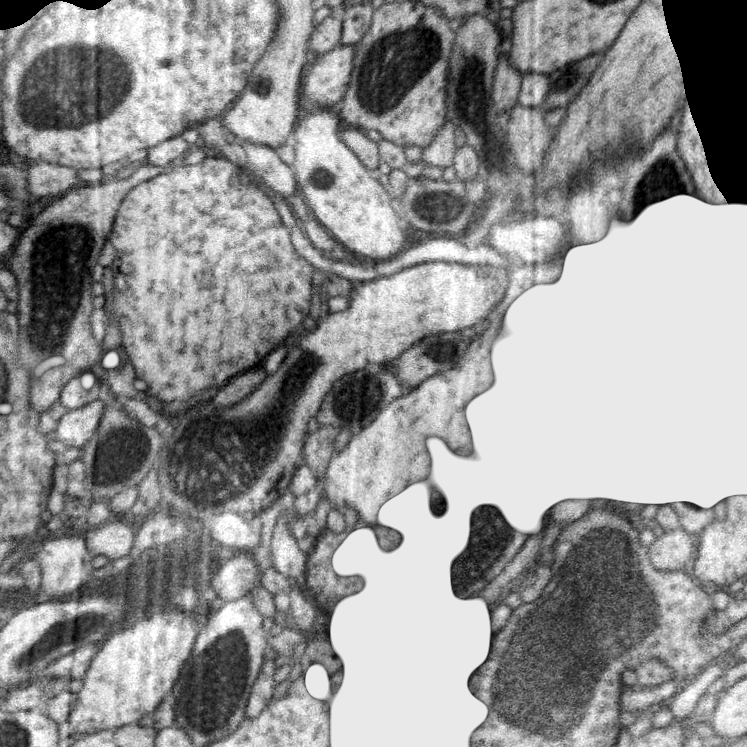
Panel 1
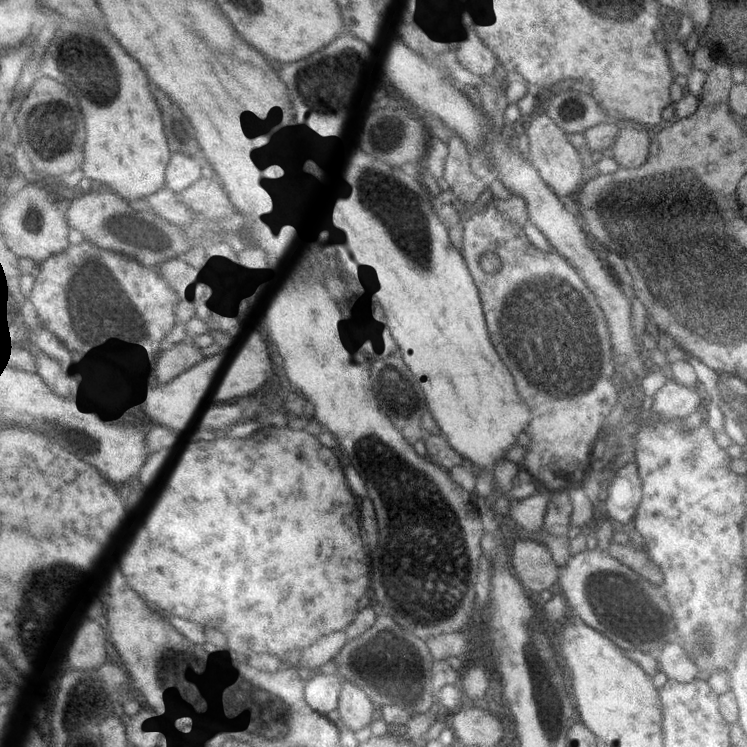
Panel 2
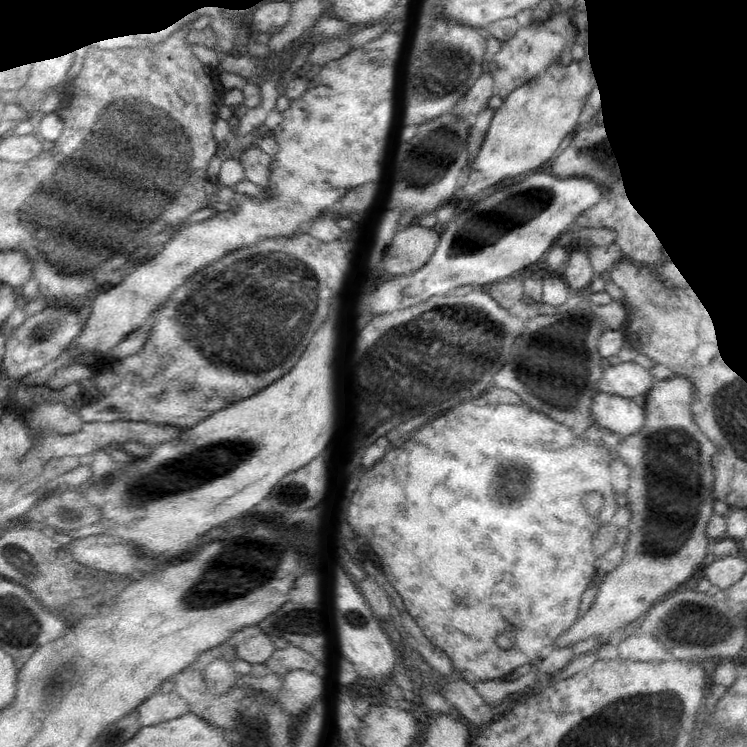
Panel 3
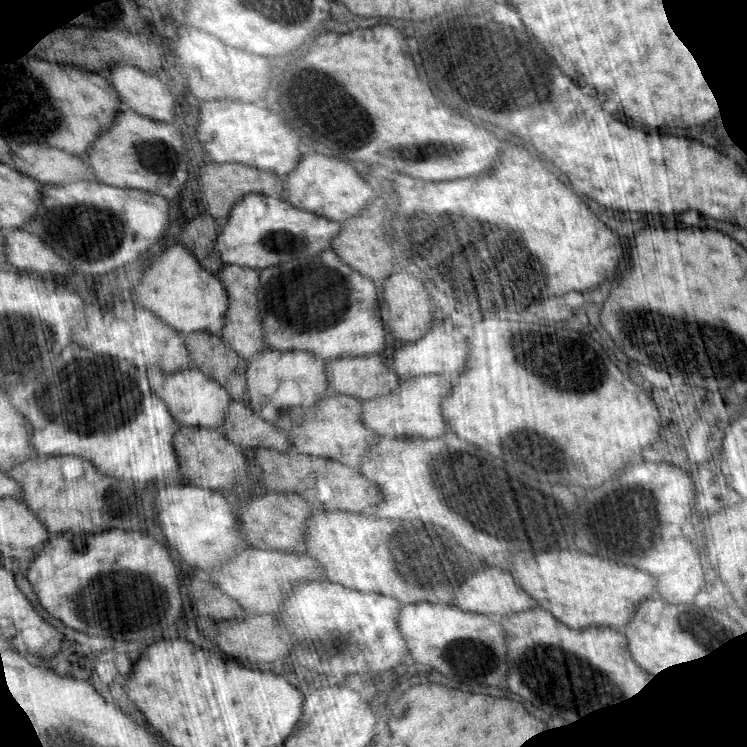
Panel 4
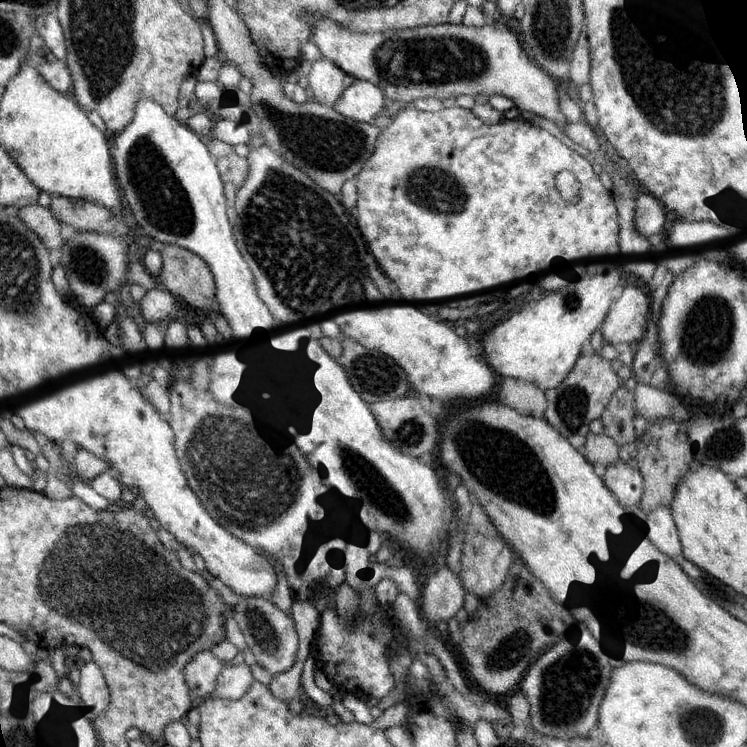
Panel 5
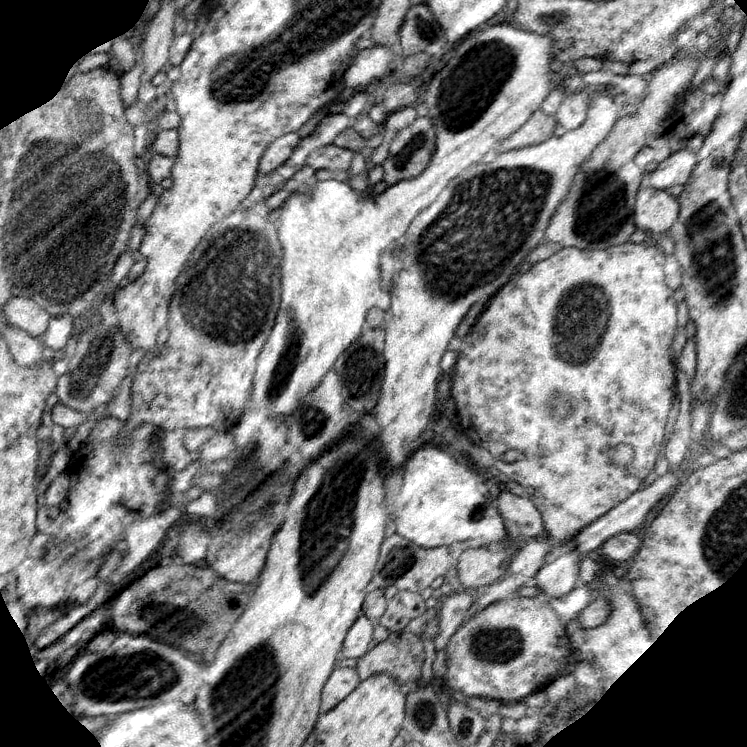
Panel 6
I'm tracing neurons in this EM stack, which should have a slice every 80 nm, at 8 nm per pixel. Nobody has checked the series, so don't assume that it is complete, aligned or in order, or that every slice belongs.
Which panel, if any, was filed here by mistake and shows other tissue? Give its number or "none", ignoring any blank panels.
4

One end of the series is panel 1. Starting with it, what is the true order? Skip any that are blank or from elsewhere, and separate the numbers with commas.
1, 2, 3, 5, 6

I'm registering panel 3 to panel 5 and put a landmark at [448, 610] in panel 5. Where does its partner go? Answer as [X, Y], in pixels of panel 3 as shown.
[64, 520]

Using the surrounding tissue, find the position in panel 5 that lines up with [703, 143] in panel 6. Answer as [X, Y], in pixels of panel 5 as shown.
[309, 37]

